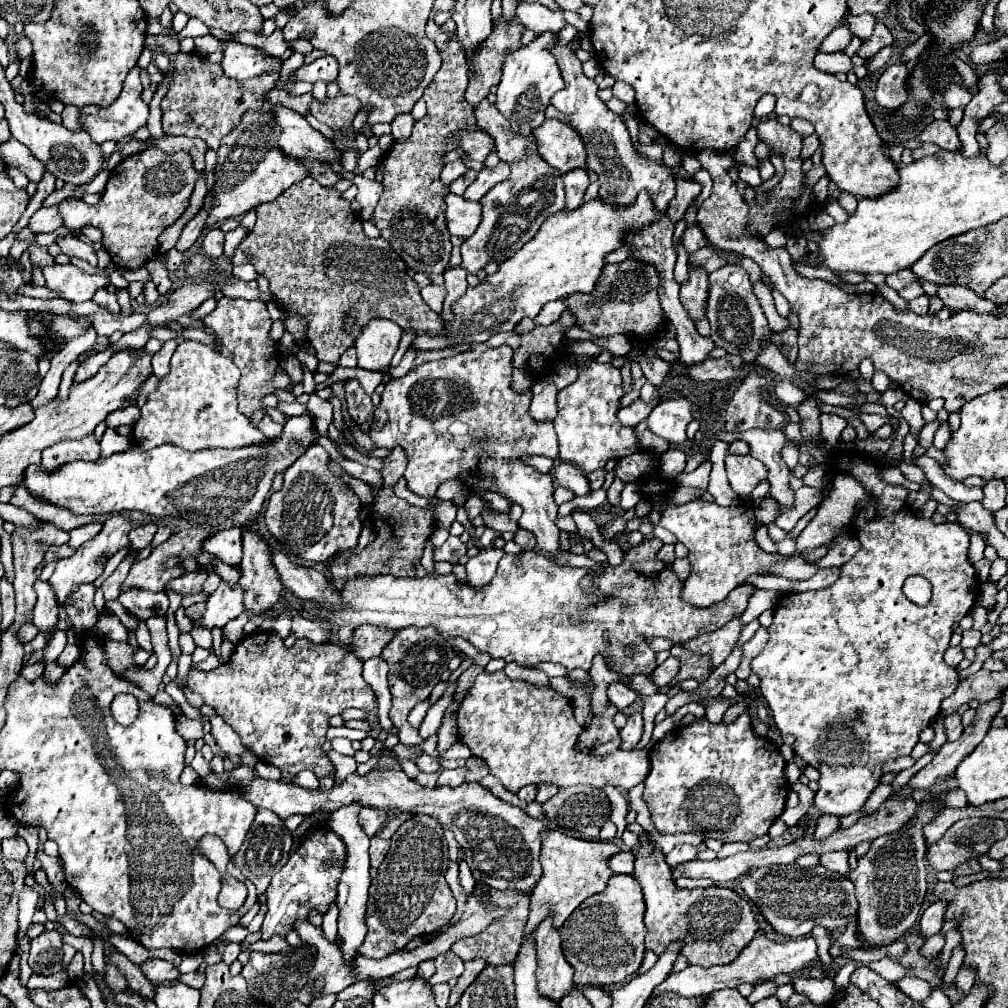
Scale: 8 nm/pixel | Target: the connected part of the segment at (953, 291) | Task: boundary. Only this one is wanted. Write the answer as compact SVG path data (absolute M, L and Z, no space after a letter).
M940 286L938 290L940 300L944 302L946 308L950 308L952 314L960 310L974 310L980 314L990 314L996 304L986 300L986 298L976 298L968 288L958 288L958 286Z

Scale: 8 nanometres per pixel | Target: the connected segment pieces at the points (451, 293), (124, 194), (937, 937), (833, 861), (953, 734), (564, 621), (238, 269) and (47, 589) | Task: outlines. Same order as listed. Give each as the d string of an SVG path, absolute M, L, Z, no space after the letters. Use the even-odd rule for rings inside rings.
M448 268L444 272L444 278L446 278L444 286L448 290L444 300L444 310L442 310L444 320L452 320L452 304L468 290L467 275L468 272L464 268Z
M148 148L148 150L136 152L128 158L124 158L110 172L106 190L104 190L104 194L96 206L86 204L82 198L68 198L68 200L62 200L58 204L58 214L62 216L62 222L68 228L76 228L76 230L86 228L86 226L100 228L104 232L104 248L118 268L124 268L124 270L140 268L158 256L158 252L160 252L158 236L162 234L162 230L166 226L170 226L174 220L178 220L184 214L184 210L188 208L188 200L192 196L192 190L194 190L198 176L200 174L196 172L188 152L166 154L160 148Z
M941 933L935 934L928 938L923 947L920 949L920 954L928 958L933 958L941 951L944 944L945 938L941 935Z
M828 852L820 856L820 864L832 872L840 872L840 874L848 874L848 852Z
M954 712L950 716L944 718L944 726L946 726L946 734L948 734L948 742L954 742L960 738L964 726L962 726L962 720L960 720L960 714Z
M648 538L642 544L630 548L624 556L624 562L616 568L606 566L606 572L602 576L592 574L586 568L564 568L558 564L552 564L548 556L542 552L522 552L520 566L514 564L514 556L506 554L500 564L498 572L492 578L492 582L482 590L472 590L468 584L460 586L456 582L454 574L448 576L424 576L424 578L396 578L396 576L358 576L356 580L350 580L344 590L340 592L344 598L346 608L336 608L328 602L322 602L324 608L336 610L336 614L330 616L330 620L338 626L350 624L352 628L362 624L374 624L374 626L388 626L392 630L402 630L406 626L436 626L444 638L448 636L460 636L468 640L476 650L488 652L492 658L502 658L506 662L516 662L520 666L536 666L538 662L556 662L564 664L568 670L582 668L590 670L592 658L596 652L600 652L606 662L622 674L650 674L656 668L656 654L648 648L648 644L642 638L662 636L672 642L684 644L686 640L692 640L698 634L714 632L722 628L728 620L742 614L746 608L748 598L756 590L750 584L740 584L734 588L726 600L710 606L710 608L696 608L686 604L682 598L678 598L678 588L682 588L682 582L674 576L670 564L664 564L656 558L656 552L662 548L662 540ZM592 574L598 594L586 594L580 590L578 582L582 576ZM604 634L610 634L610 648L604 648ZM626 646L634 646L634 652L628 652Z
M252 264L234 266L232 269L232 274L237 278L246 281L256 280L258 276Z
M36 580L34 590L38 594L38 602L34 606L32 622L40 632L50 632L60 616L60 604L56 604L56 596L52 596L52 586L44 580Z

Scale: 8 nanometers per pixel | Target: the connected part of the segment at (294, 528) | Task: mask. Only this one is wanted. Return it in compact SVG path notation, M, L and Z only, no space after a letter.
M312 444L312 448L308 448L300 460L284 472L284 486L270 496L264 514L270 534L282 544L282 548L312 564L324 564L334 554L354 548L362 526L358 518L362 502L328 470L326 460L328 452L322 446Z

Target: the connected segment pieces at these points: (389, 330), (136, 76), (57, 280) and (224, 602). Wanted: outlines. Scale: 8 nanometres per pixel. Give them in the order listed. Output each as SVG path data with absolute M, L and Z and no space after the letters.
M382 318L370 320L370 324L364 326L362 334L354 340L354 348L358 352L358 366L364 370L382 370L390 366L390 360L398 348L400 336L402 336L402 330L392 320L382 320Z
M135 66L126 76L124 80L124 88L122 88L122 94L118 96L116 102L112 102L106 110L98 108L98 106L86 106L82 108L82 124L84 124L84 130L92 136L94 142L104 142L104 140L122 140L126 136L132 136L138 128L146 126L146 120L148 120L148 114L150 114L150 108L148 104L144 104L141 98L141 92L143 90L140 81L141 68Z
M72 264L46 268L46 288L70 302L86 302L98 288L104 286L108 286L108 280L104 276L86 274Z
M220 582L218 590L206 600L206 610L200 620L194 624L200 624L204 628L224 628L226 622L234 620L238 614L244 612L244 588L228 588L228 584Z

